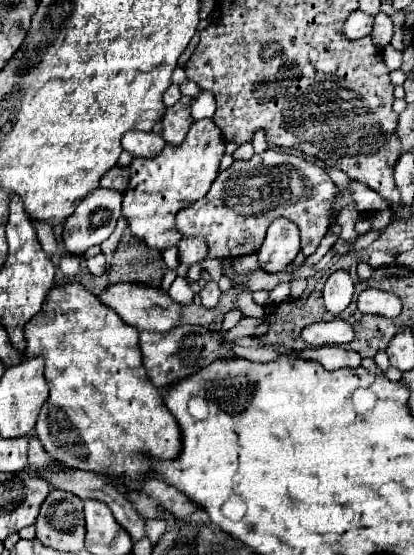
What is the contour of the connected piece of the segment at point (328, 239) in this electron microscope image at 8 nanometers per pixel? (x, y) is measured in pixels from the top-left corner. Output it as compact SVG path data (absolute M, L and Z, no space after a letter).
M337 224L331 225L315 253L307 257L303 265L312 266L318 263L328 253L332 245L334 245L334 243L339 239L340 232L340 227Z

